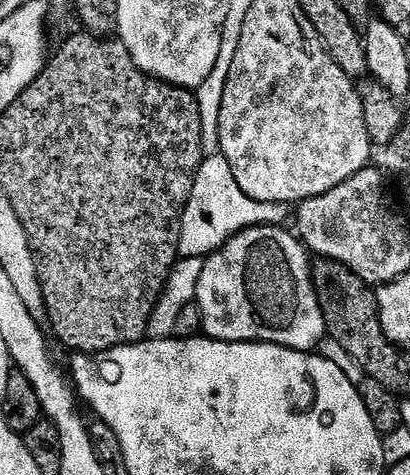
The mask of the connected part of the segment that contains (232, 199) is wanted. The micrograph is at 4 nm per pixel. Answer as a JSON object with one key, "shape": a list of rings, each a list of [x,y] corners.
{"shape":[[[206,156],[197,167],[193,186],[181,211],[177,252],[185,259],[204,259],[244,229],[280,226],[285,213],[287,209],[284,205],[263,203],[248,197],[239,183],[235,183],[235,175],[231,175],[231,167],[225,157]]]}

